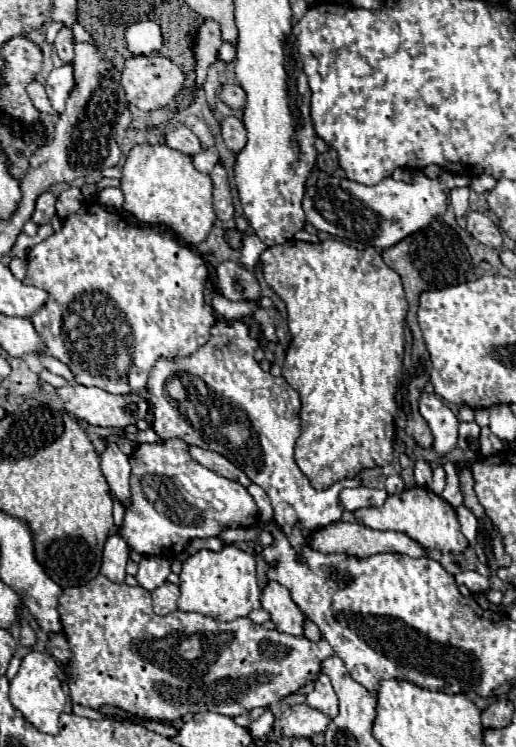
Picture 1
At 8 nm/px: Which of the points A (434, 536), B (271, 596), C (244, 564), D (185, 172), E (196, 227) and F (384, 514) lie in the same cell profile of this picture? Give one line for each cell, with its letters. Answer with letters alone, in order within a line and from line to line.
A F
B
C
D E

